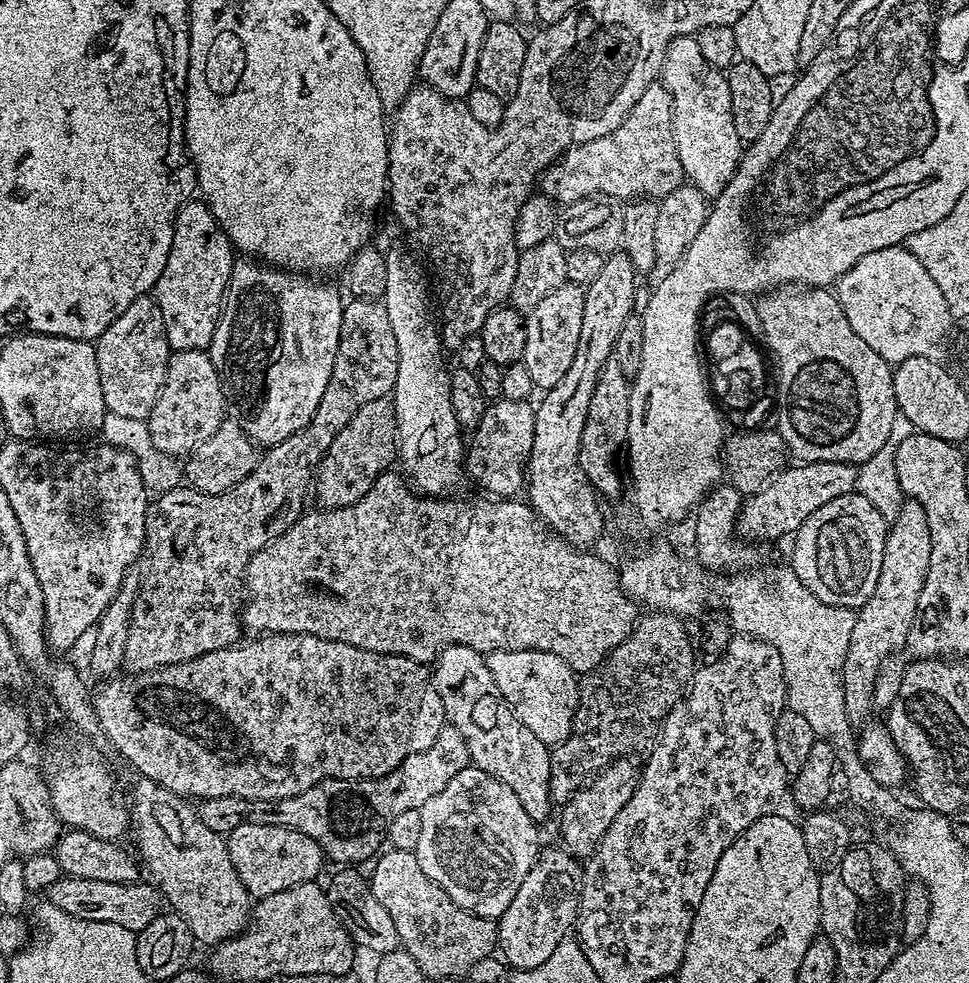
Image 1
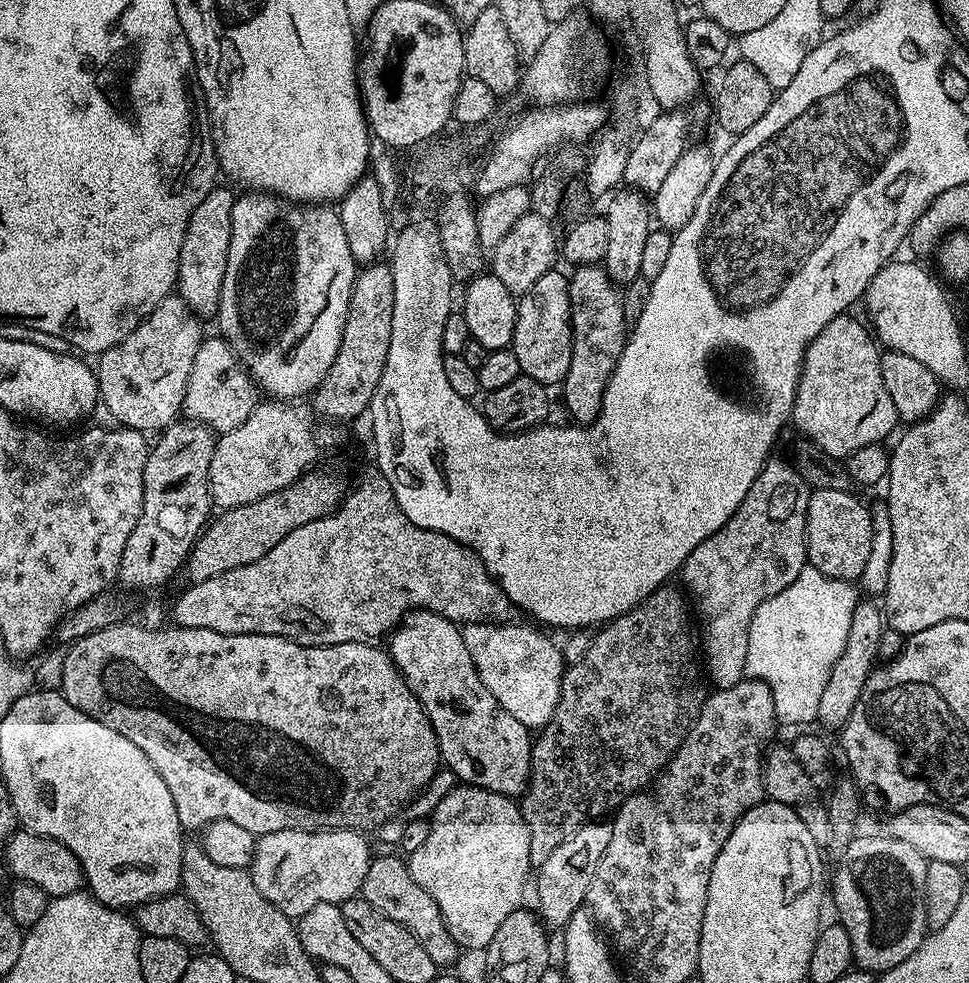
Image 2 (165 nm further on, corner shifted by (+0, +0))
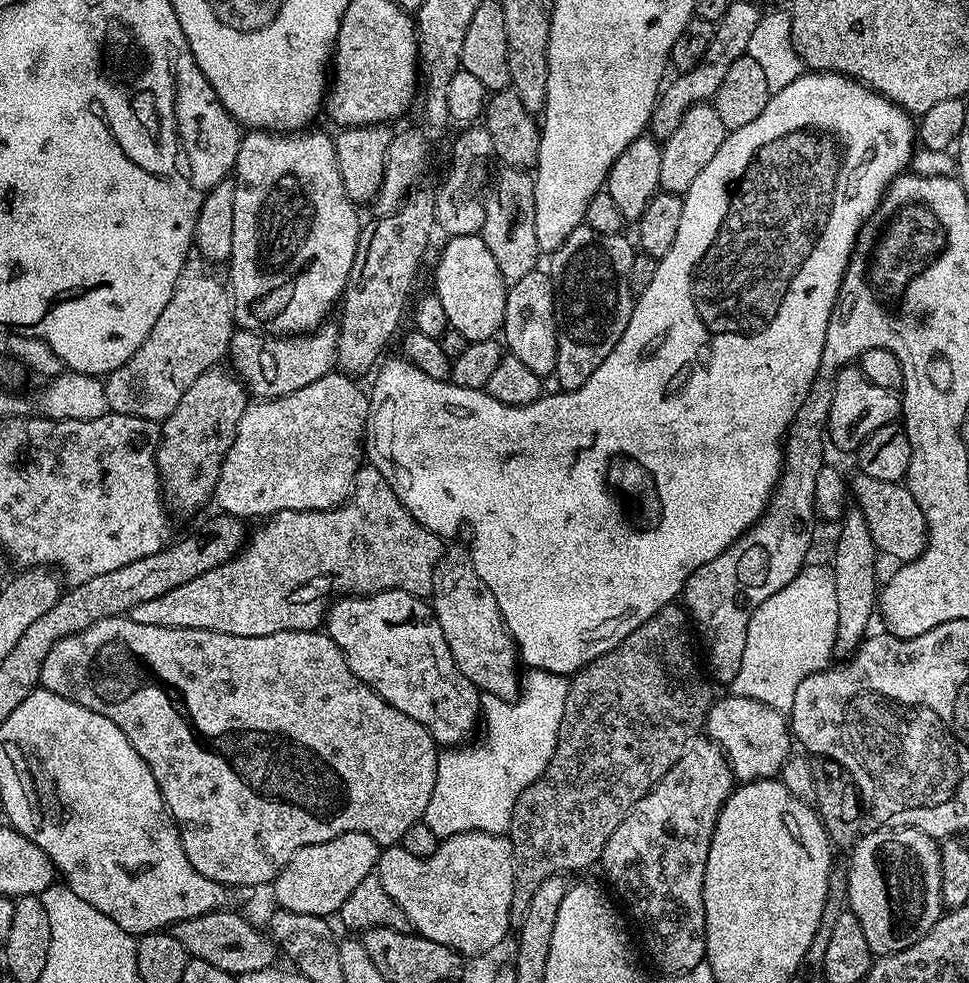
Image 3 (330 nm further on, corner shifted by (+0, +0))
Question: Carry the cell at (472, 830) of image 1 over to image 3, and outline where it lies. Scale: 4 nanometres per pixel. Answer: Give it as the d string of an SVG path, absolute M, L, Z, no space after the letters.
M463 832L441 839L438 850L430 858L414 858L398 846L381 851L375 876L382 882L382 890L402 906L402 912L419 935L442 946L450 946L465 958L480 956L496 948L508 932L508 920L513 919L514 862L512 841L494 832Z

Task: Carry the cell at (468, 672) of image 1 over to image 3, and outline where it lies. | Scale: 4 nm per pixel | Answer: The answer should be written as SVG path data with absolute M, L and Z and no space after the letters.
M402 590L376 592L373 596L342 596L328 609L326 631L338 650L342 650L356 677L370 685L383 700L390 702L390 706L414 718L414 722L418 722L432 735L437 745L463 745L475 728L477 731L482 716L482 693L472 685L470 678L466 678L466 674L462 674L462 670L458 670L458 662L454 662L450 646L446 646L446 634L442 634L442 626L438 626L438 618L432 612L431 603Z

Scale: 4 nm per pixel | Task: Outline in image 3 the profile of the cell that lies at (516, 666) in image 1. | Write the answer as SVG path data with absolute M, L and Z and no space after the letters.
M445 547L441 551L440 561L434 570L430 603L432 612L438 618L438 626L442 626L442 634L446 634L446 646L450 646L454 662L458 662L458 670L462 670L462 674L466 674L466 678L470 678L472 685L480 689L481 693L497 696L503 700L516 699L522 683L521 673L519 671L516 673L518 649L498 610L498 602L494 602L494 594L490 594L490 586L486 586L486 582L478 578L467 547Z

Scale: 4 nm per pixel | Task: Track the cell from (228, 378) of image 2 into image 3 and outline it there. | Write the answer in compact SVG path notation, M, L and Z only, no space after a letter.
M325 322L307 334L261 334L236 330L228 344L227 355L232 356L231 367L244 382L253 397L277 400L279 396L294 394L310 382L318 382L327 372L337 367L339 327Z

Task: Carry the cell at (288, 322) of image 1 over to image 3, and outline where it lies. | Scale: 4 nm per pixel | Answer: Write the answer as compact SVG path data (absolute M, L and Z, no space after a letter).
M252 130L247 133L240 141L240 149L238 150L238 158L236 159L236 167L234 169L234 246L232 247L232 258L230 267L232 267L232 280L230 279L230 295L232 297L232 319L245 332L258 332L261 334L307 334L317 326L325 323L329 319L328 311L337 307L338 301L344 295L344 287L348 281L350 274L350 266L354 266L354 254L358 246L358 238L360 237L360 229L362 227L362 219L356 213L357 205L346 194L346 186L342 186L342 174L338 174L338 158L336 157L336 145L331 135L327 136L324 132L312 132L313 130L297 130L287 134L275 130Z

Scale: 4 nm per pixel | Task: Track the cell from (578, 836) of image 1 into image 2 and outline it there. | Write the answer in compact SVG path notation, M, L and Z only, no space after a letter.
M608 822L583 824L578 830L574 830L569 840L558 846L558 850L550 853L550 858L546 858L546 862L542 862L535 869L536 906L534 908L540 920L549 929L563 929L564 925L570 922L573 914L585 907L590 882L598 870L598 862L602 862L602 854L606 854L611 833L612 826Z

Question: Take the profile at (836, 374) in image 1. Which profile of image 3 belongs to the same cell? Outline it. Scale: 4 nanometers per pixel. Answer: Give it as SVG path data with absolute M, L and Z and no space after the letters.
M845 366L836 373L836 393L830 407L827 439L832 448L855 453L860 443L874 434L874 430L893 423L901 412L902 400L895 391L871 384L859 367Z

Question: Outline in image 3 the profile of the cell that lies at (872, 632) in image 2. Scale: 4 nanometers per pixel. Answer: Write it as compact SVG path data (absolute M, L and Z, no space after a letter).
M855 506L843 509L838 520L840 533L836 536L836 549L832 552L830 567L834 574L834 594L838 601L838 630L836 631L835 655L847 658L864 643L869 635L868 627L878 608L878 583L876 584L876 543L870 538L866 518Z

